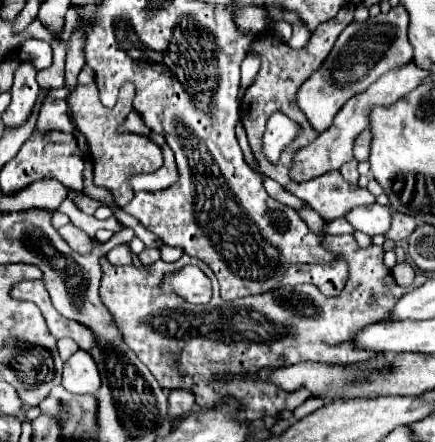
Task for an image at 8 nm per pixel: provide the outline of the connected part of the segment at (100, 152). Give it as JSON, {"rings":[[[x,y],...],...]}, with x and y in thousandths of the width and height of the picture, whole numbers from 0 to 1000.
{"rings":[[[218,188],[177,192],[172,206],[159,219],[159,238],[168,247],[177,287],[200,310],[205,346],[209,346],[209,360],[214,360],[218,414],[232,419],[232,423],[255,428],[274,468],[278,464],[292,464],[301,455],[301,446],[283,446],[283,405],[292,405],[301,391],[356,387],[356,382],[338,382],[338,373],[343,378],[366,378],[370,373],[370,337],[366,337],[361,324],[352,324],[333,305],[274,301],[274,283],[283,283],[283,274],[292,269],[292,260],[306,247],[301,238],[301,195],[308,192],[303,188],[287,188],[278,197],[274,229],[269,229],[269,238],[260,247],[246,247],[228,229],[228,206],[223,206],[223,192]]]}

